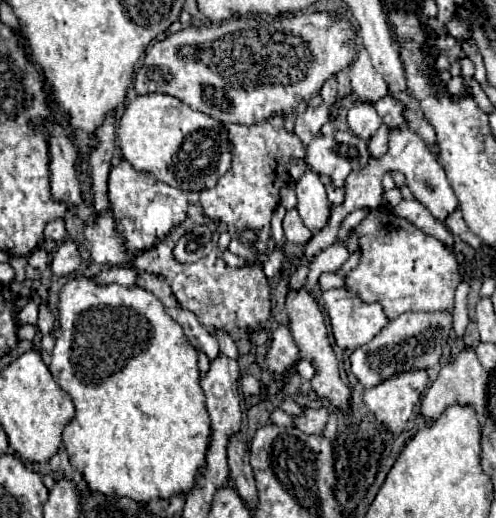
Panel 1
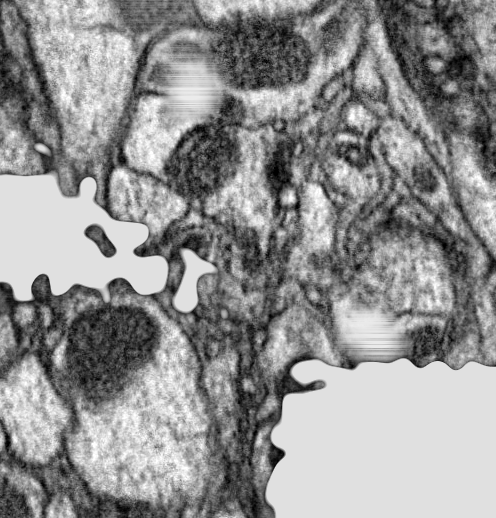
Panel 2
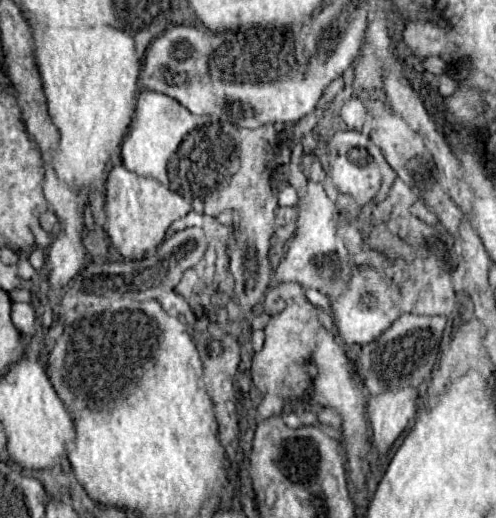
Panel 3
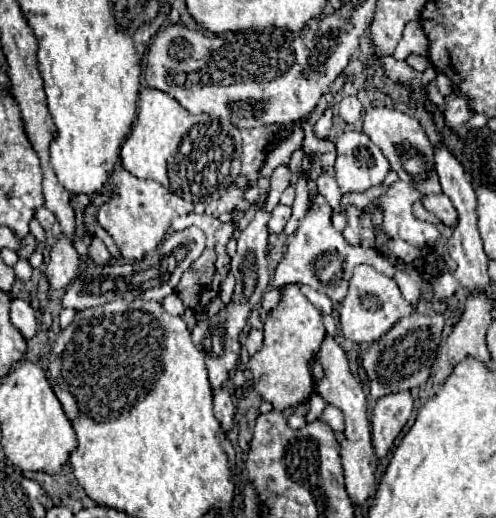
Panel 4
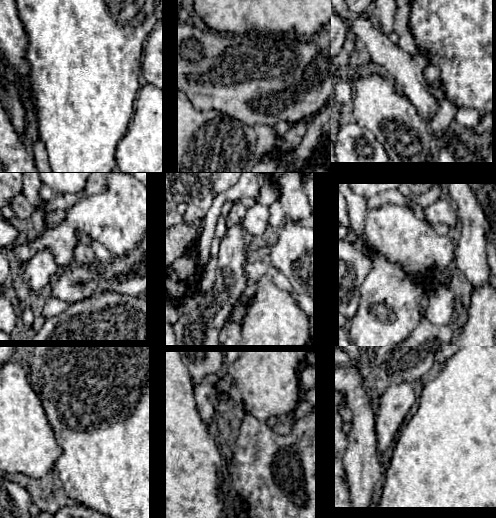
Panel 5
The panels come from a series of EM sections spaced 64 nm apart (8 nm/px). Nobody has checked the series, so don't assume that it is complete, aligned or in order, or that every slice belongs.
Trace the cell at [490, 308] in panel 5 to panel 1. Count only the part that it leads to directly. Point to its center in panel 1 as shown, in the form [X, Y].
[463, 381]

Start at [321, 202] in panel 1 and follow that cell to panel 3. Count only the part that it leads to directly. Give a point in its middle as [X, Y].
[317, 259]

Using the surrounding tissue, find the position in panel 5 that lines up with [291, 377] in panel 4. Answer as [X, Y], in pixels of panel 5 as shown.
[275, 384]

